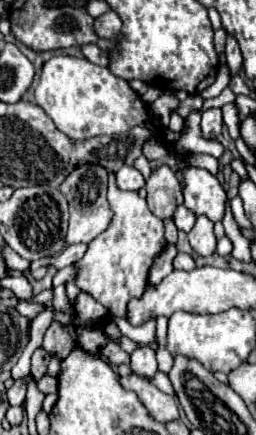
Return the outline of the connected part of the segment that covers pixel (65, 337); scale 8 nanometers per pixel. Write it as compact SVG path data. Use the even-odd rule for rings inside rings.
M52 322L50 328L44 334L44 344L42 348L52 356L52 358L64 358L70 350L72 350L74 342L68 334L68 330L64 330L64 326L60 322Z

